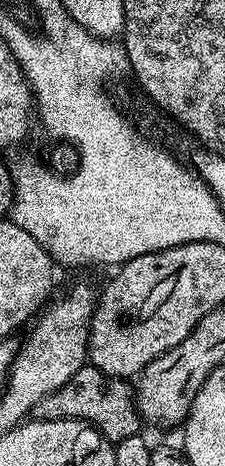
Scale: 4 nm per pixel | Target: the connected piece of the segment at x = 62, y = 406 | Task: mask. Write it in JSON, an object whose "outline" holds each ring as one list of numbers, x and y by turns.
{"outline":[[91,365,80,367,78,373,74,373,54,393,42,397,42,401,34,405,31,418,80,419,95,427,113,445,137,434,142,427,140,412,136,410,134,391,129,380,107,375]]}

